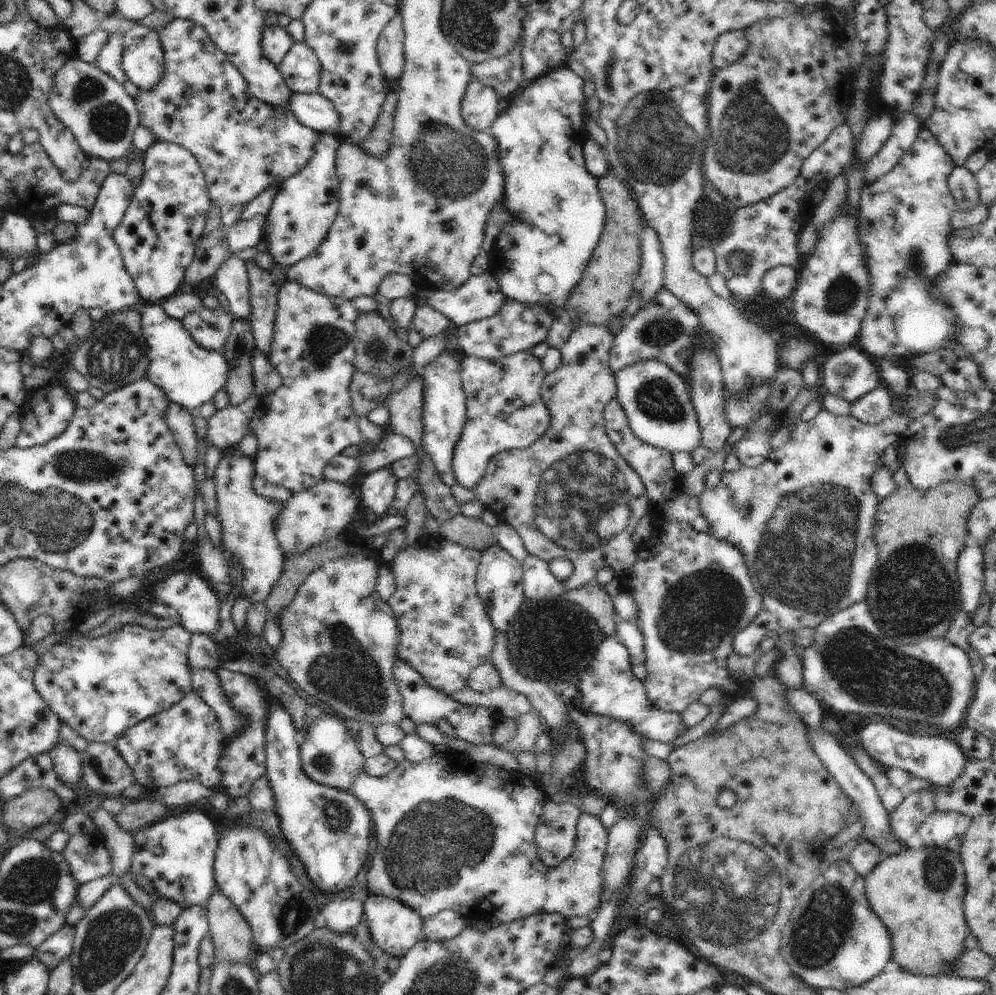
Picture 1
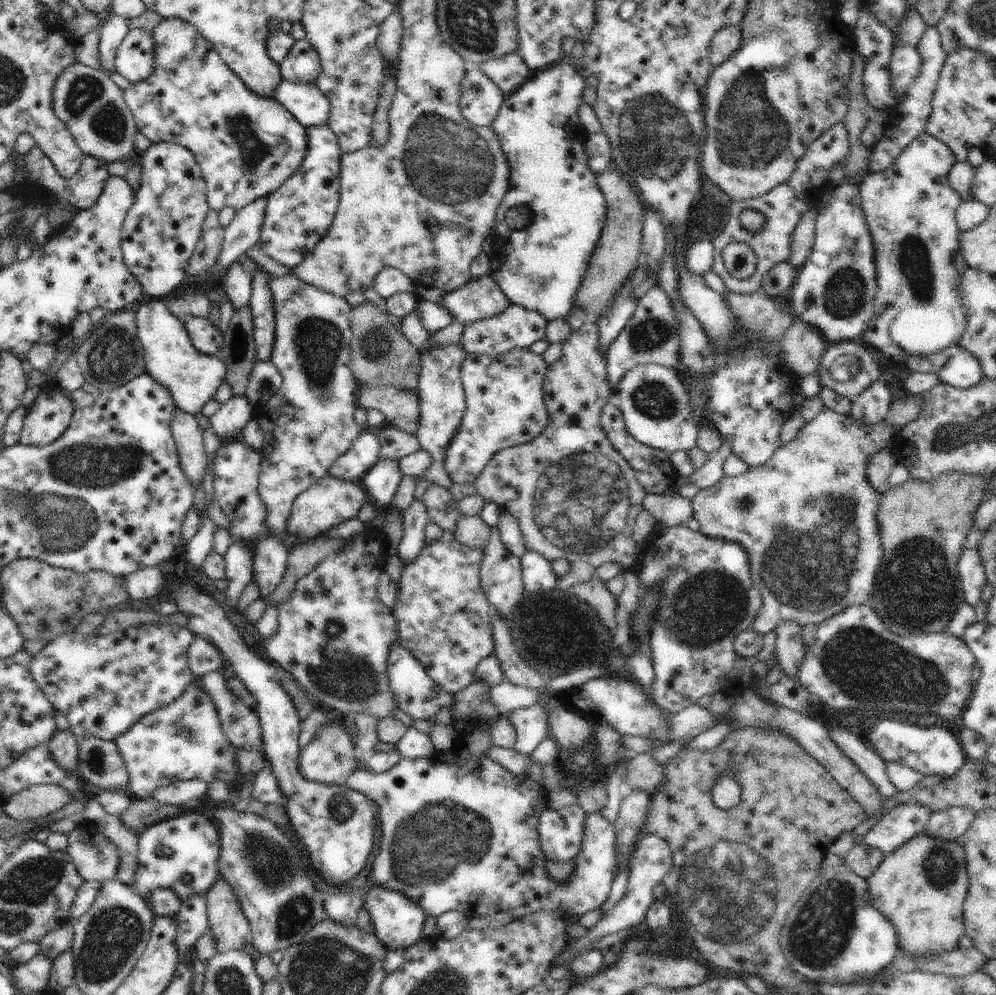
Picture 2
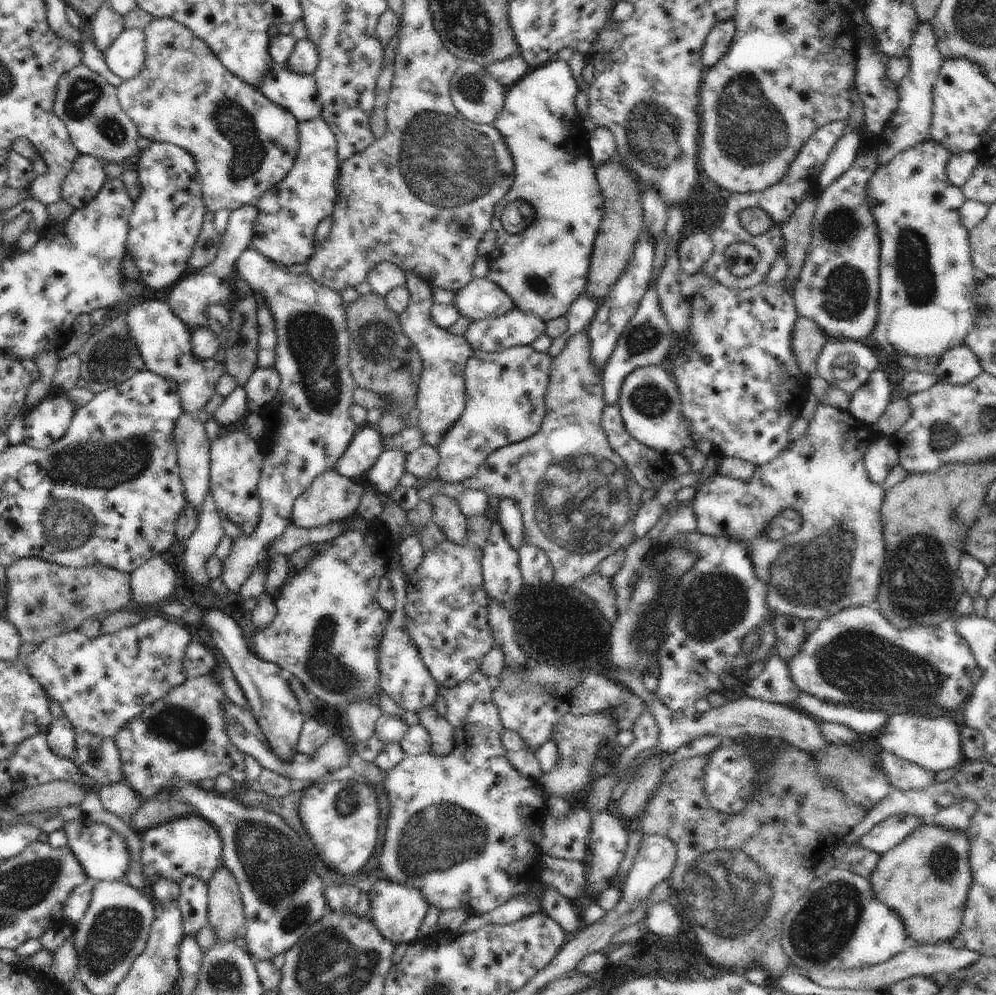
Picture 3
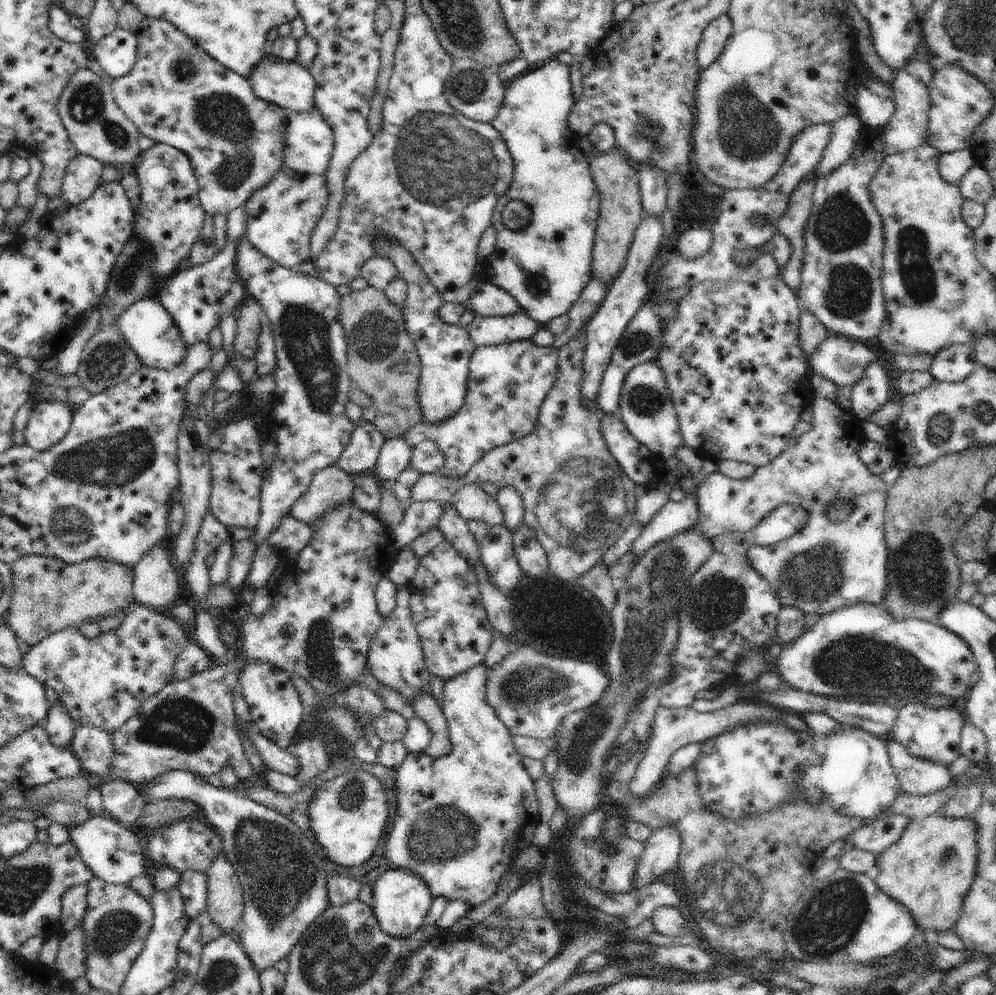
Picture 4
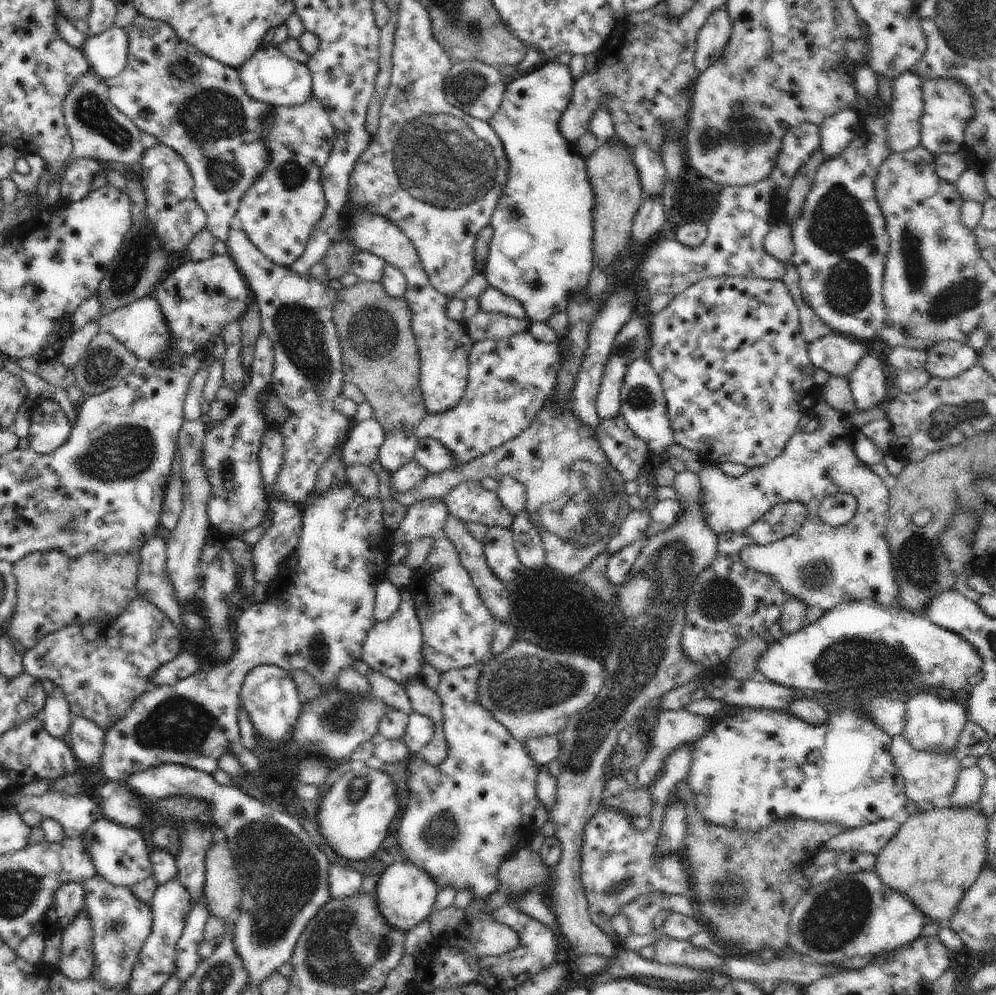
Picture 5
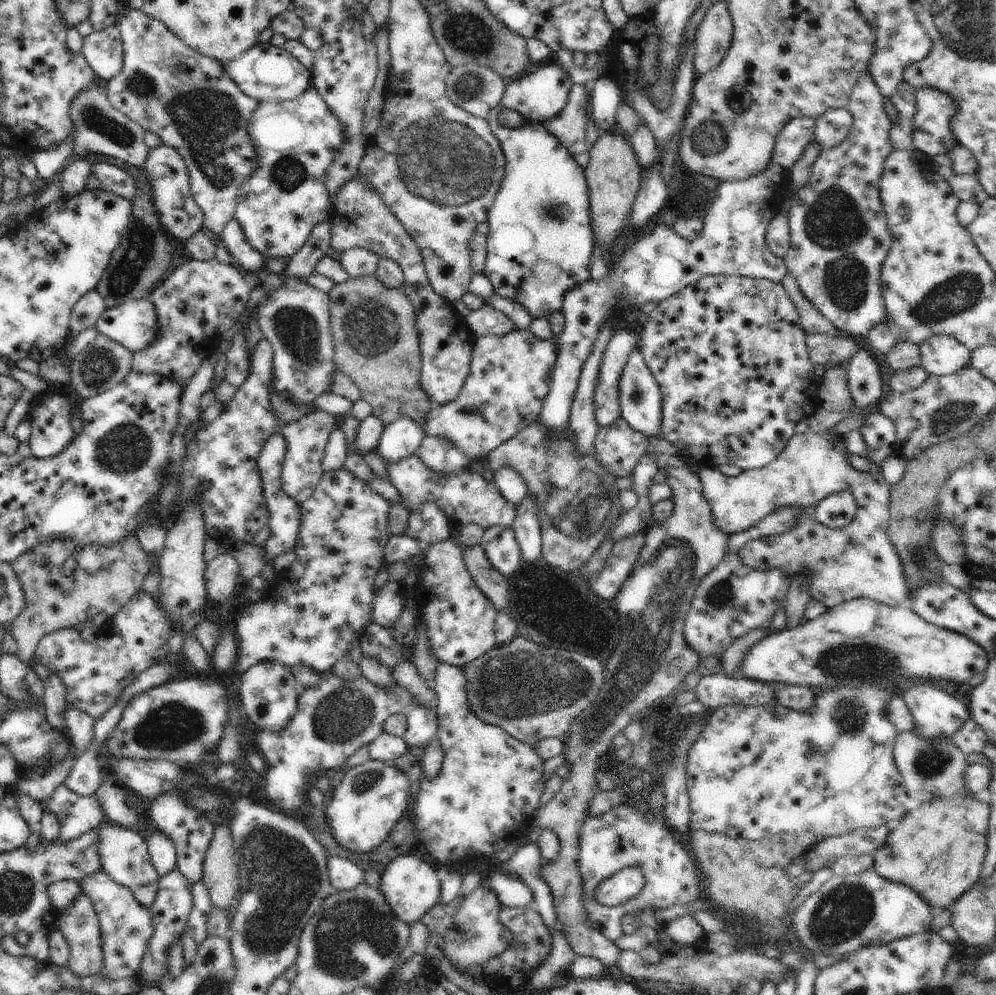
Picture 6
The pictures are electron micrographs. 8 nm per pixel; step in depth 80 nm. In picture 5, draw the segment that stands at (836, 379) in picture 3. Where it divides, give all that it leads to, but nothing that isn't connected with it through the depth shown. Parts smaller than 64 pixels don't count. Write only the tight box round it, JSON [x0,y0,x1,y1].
[808,332,868,377]

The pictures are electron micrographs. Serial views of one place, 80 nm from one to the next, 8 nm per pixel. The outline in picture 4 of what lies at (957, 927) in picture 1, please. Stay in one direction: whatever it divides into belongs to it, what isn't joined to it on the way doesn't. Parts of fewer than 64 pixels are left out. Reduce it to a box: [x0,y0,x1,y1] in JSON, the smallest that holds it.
[873,813,977,938]

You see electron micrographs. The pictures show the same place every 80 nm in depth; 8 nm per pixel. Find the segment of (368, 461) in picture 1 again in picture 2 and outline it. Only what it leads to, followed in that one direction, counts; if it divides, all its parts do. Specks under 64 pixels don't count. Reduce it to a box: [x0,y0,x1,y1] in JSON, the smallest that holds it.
[374,426,419,461]

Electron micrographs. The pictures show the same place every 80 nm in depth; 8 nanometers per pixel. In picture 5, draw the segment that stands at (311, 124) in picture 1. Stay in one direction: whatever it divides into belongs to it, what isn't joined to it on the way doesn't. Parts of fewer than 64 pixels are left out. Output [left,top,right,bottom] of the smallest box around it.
[236,44,313,107]

